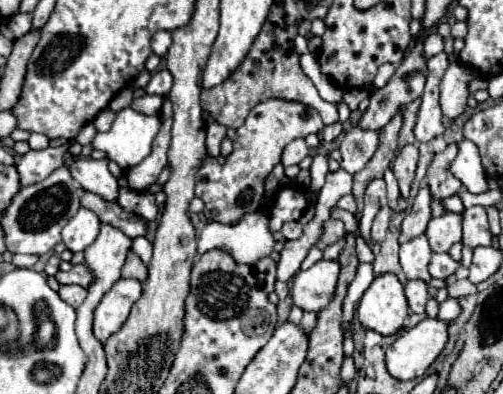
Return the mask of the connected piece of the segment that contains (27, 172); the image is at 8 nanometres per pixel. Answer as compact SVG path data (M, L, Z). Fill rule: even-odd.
M45 147L39 151L27 151L17 163L21 185L31 185L43 181L51 171L63 165L63 155L67 147Z

